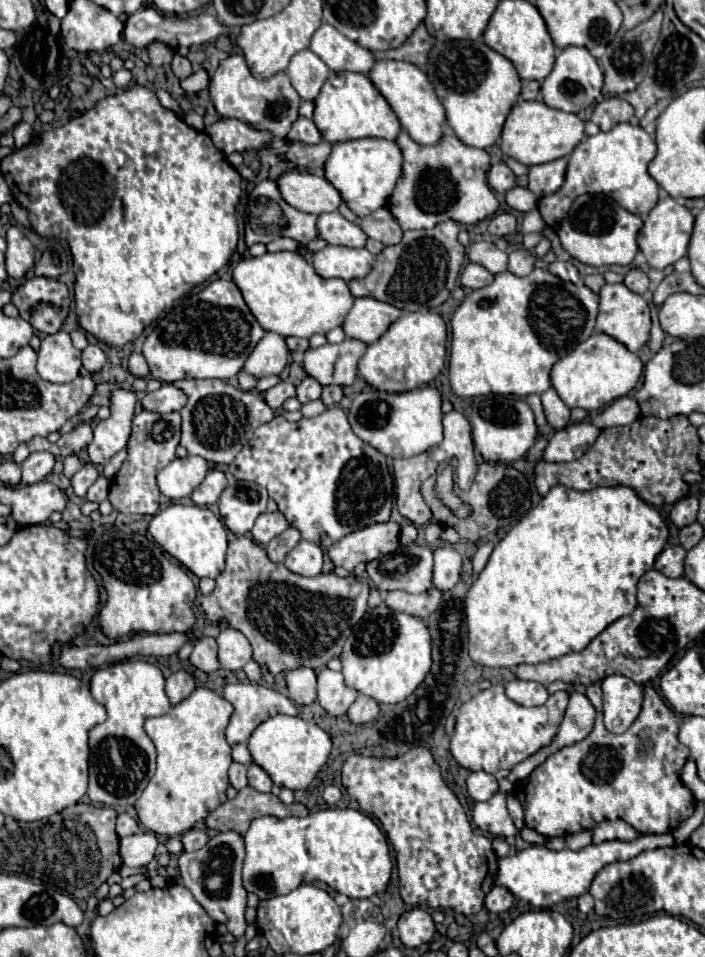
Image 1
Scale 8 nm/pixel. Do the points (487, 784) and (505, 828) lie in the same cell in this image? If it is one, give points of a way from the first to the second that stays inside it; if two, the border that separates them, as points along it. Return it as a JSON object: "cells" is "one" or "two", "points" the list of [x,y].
{"cells":"two","points":[[475,802],[485,802],[486,800],[489,800],[496,792],[498,792],[499,781]]}

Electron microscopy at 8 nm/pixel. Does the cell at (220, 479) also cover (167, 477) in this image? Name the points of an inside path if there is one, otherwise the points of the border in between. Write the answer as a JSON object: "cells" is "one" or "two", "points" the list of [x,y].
{"cells":"two","points":[[188,500],[190,494],[192,493],[192,490],[194,490],[196,486],[199,486],[204,481],[204,478],[208,475],[208,472],[213,467]]}

